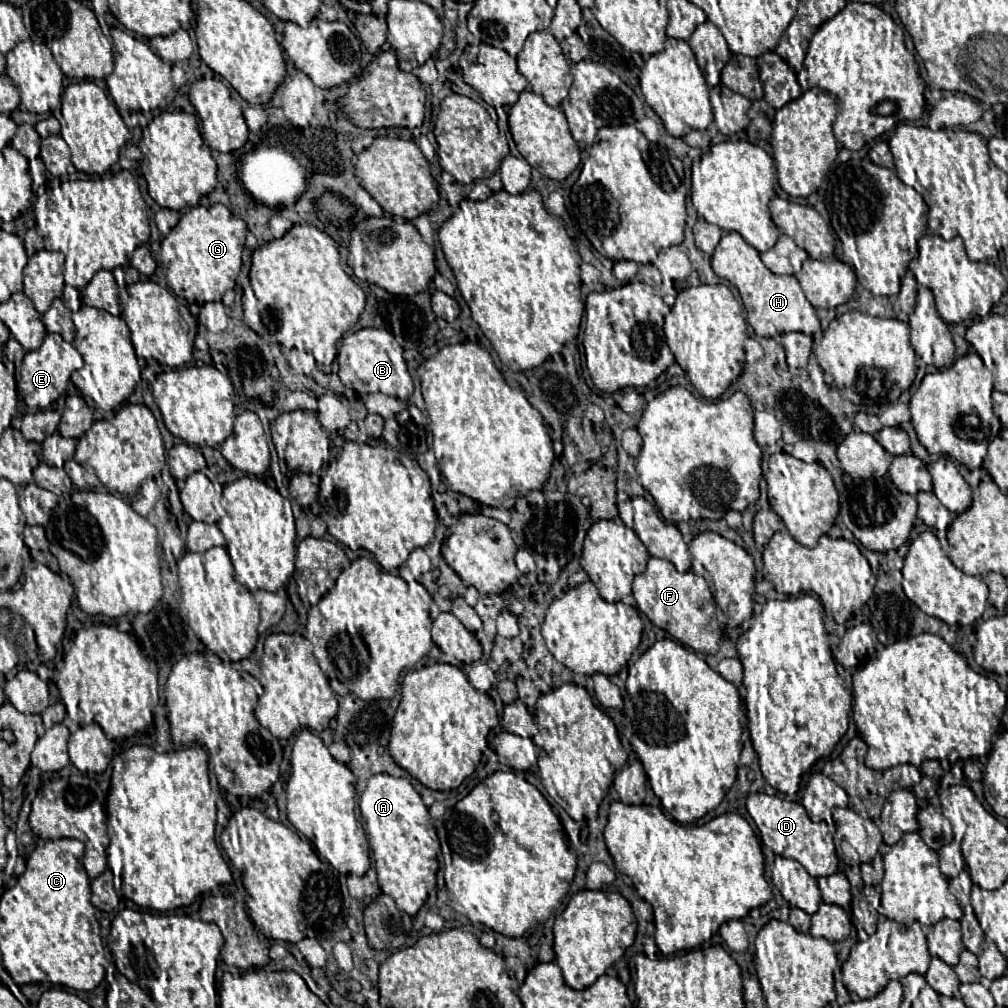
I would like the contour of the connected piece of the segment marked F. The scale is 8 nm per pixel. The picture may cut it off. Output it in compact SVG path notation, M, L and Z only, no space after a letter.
M649 558L647 570L633 580L633 598L637 608L659 628L669 632L673 638L693 648L695 652L717 654L721 626L715 616L717 606L705 578L689 572L677 572L669 560Z

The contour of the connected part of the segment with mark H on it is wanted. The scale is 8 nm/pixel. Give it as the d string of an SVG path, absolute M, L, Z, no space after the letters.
M727 232L721 236L719 246L711 258L713 272L729 280L741 294L743 306L747 310L747 322L753 326L759 338L777 338L785 332L815 334L821 326L815 316L815 308L805 298L795 276L777 276L759 258L759 252L749 246L737 232Z

